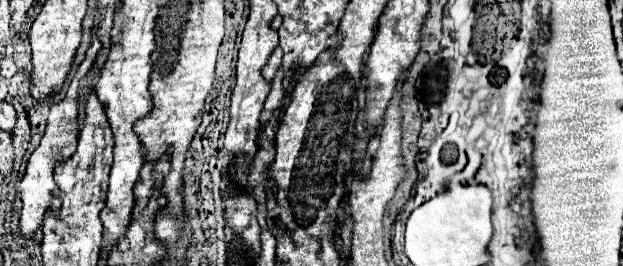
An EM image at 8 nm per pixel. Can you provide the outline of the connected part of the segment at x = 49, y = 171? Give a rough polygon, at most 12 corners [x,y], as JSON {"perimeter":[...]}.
{"perimeter":[[103,44],[91,46],[65,98],[51,106],[47,130],[21,180],[25,238],[57,210],[53,168],[77,148],[79,82]]}

